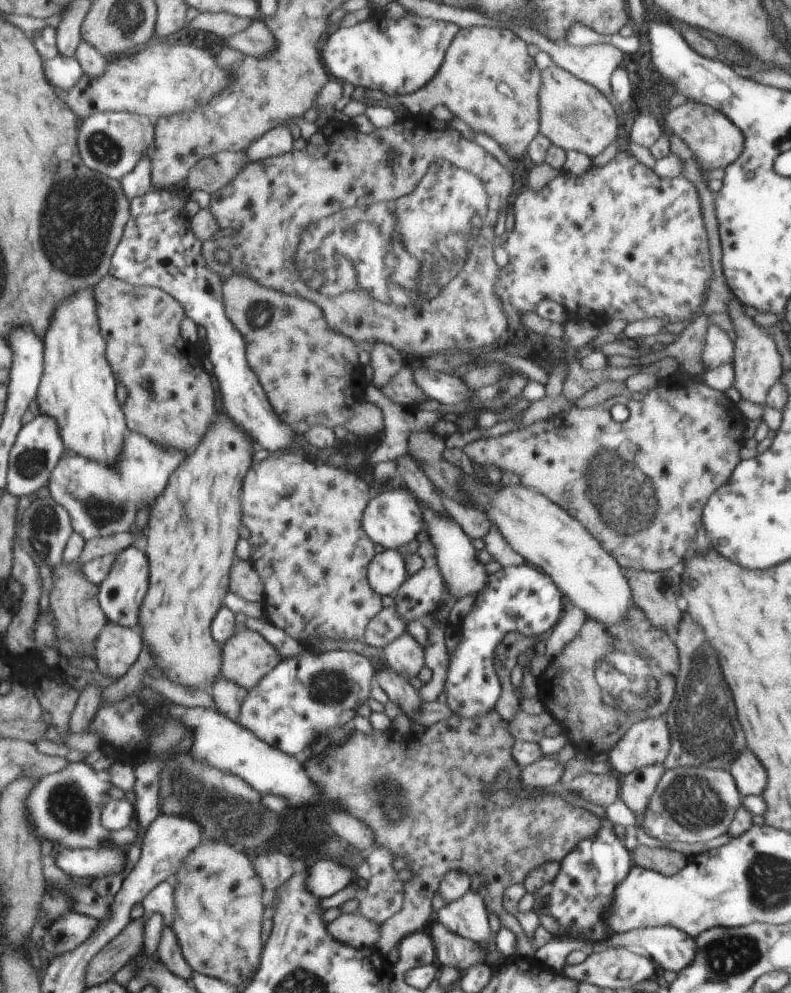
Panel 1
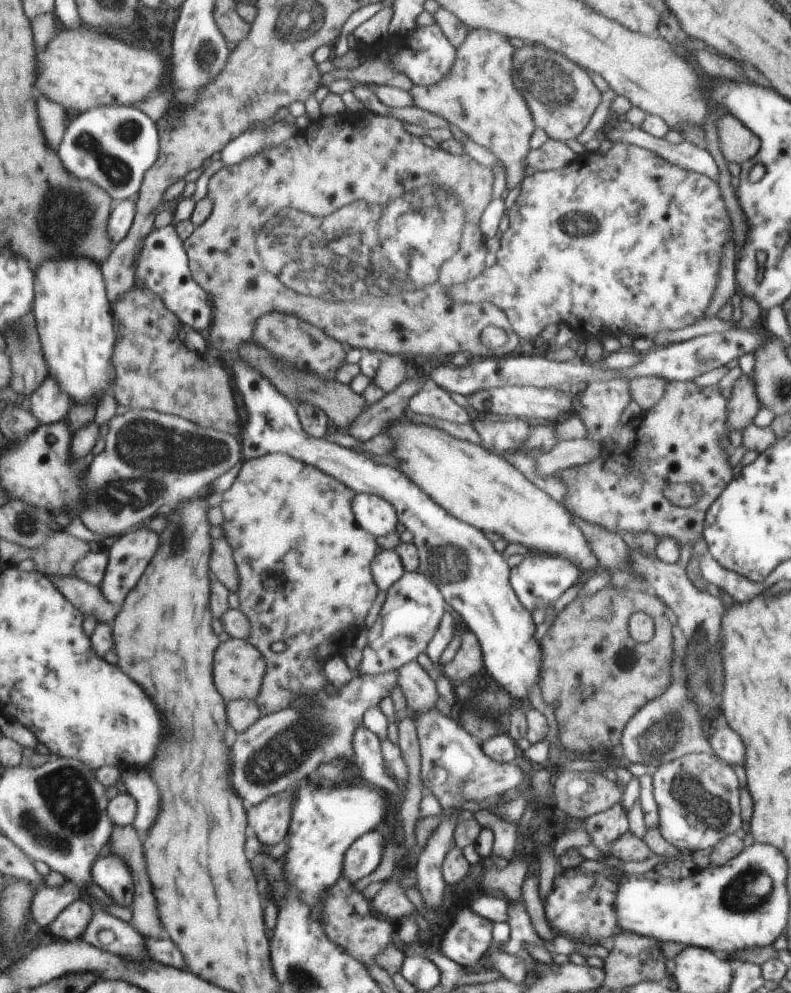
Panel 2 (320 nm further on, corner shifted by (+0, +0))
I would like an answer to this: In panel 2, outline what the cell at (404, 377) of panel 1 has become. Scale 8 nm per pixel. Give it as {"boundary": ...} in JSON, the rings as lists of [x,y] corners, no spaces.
{"boundary":[[[425,378],[421,388],[408,397],[407,408],[415,414],[425,414],[425,416],[453,422],[453,424],[471,422],[467,409],[456,404],[446,390],[439,388],[429,378]]]}

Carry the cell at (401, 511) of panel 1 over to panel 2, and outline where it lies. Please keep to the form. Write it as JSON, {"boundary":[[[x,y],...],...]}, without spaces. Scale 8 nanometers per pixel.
{"boundary":[[[355,493],[351,509],[357,525],[374,537],[385,536],[397,524],[398,516],[389,502],[376,494]]]}

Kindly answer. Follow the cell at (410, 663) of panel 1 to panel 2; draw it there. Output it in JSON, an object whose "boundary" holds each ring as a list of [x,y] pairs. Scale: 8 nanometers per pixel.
{"boundary":[[[411,661],[396,671],[399,679],[398,687],[403,693],[410,716],[433,709],[437,692],[433,680],[425,674],[425,670],[419,664],[415,664],[415,661]]]}

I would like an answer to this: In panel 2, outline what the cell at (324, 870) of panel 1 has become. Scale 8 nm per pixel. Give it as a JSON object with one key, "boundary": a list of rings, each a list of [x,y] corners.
{"boundary":[[[373,830],[355,841],[345,853],[344,877],[355,882],[367,876],[379,864],[381,852],[387,841],[383,830]]]}

